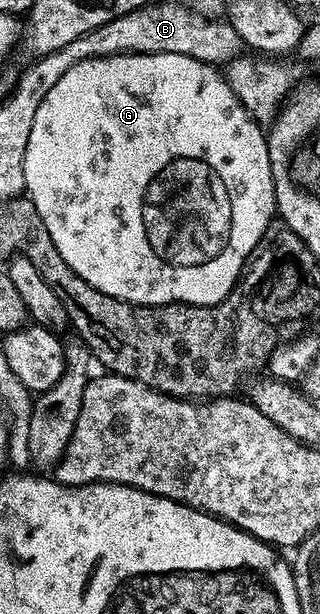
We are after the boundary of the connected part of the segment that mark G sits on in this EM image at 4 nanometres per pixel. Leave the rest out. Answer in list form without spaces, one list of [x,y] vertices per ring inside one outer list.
[[[124,52],[122,56],[91,58],[71,66],[71,70],[67,70],[51,90],[47,90],[47,98],[43,98],[39,110],[35,110],[31,138],[27,138],[23,174],[27,198],[35,210],[39,210],[39,218],[43,218],[47,234],[51,234],[51,242],[55,242],[55,250],[63,254],[63,262],[67,262],[83,282],[95,286],[95,290],[103,290],[103,294],[111,294],[111,298],[132,304],[211,306],[223,302],[237,285],[245,263],[277,211],[266,129],[254,120],[243,102],[239,102],[235,90],[231,90],[224,75],[214,65],[204,64],[187,54]]]

